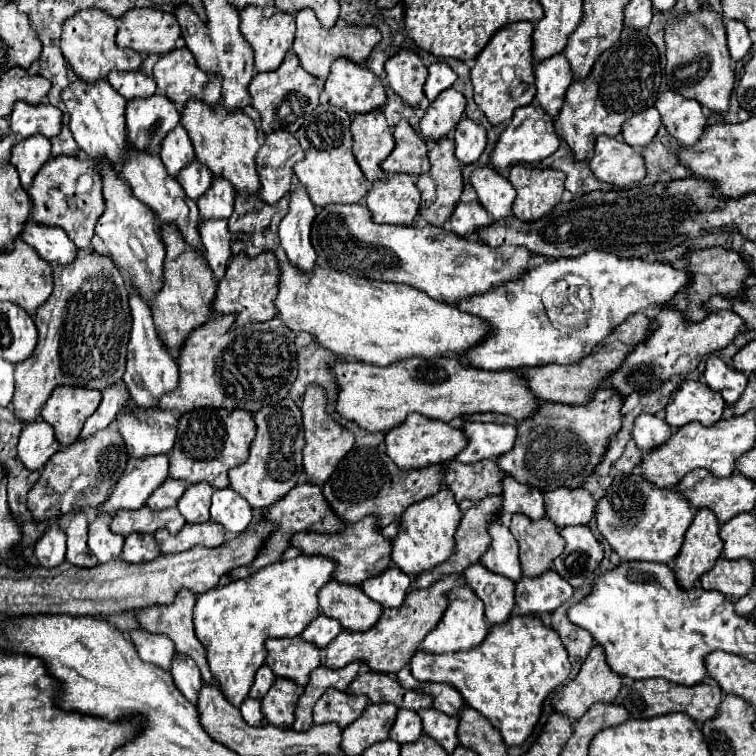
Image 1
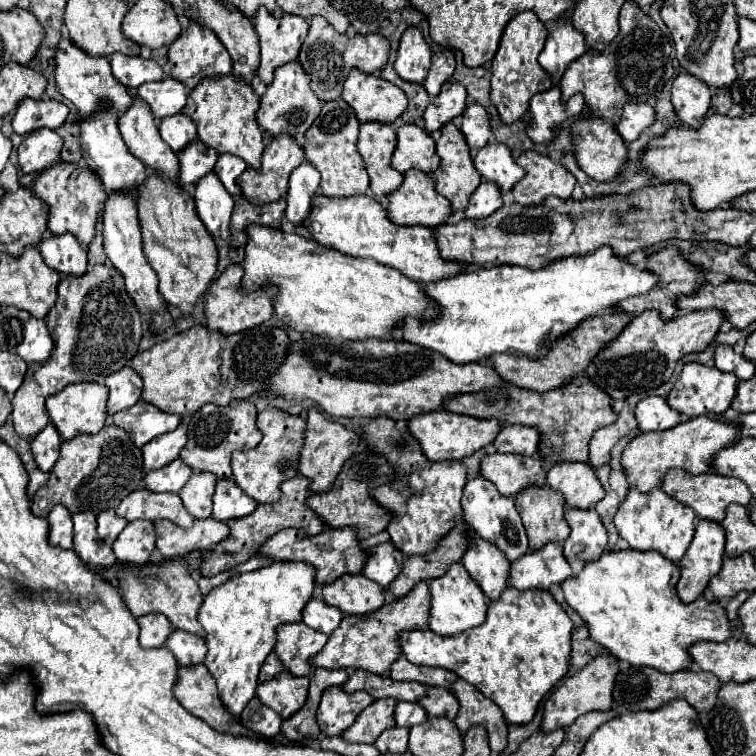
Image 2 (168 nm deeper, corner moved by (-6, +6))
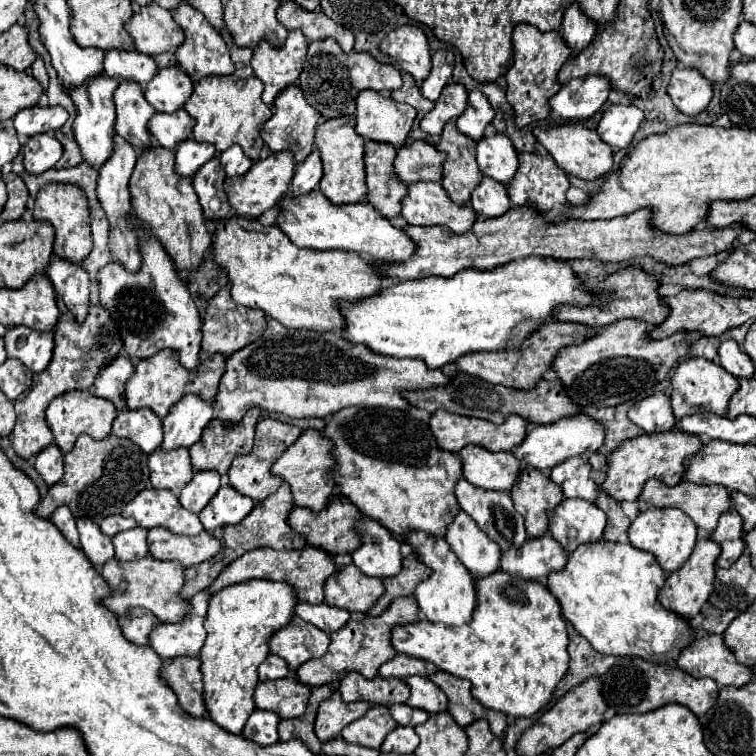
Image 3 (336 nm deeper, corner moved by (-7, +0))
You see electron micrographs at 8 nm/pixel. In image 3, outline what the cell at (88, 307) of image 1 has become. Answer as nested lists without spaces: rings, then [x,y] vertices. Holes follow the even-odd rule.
[[[99,303],[89,305],[89,315],[85,317],[85,323],[77,323],[69,311],[65,311],[57,325],[55,325],[55,351],[49,367],[37,375],[33,375],[33,385],[29,393],[23,399],[15,401],[17,411],[17,423],[13,429],[13,447],[17,455],[29,459],[31,455],[37,455],[41,449],[45,449],[49,443],[53,443],[53,433],[45,421],[45,409],[47,405],[57,397],[73,389],[89,389],[103,371],[103,367],[109,365],[121,351],[121,333],[117,331],[117,323],[113,323],[109,311],[101,307]]]

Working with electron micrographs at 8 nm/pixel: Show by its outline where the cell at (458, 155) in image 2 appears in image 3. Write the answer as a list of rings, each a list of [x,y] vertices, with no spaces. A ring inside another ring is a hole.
[[[449,121],[443,127],[437,149],[447,153],[447,159],[443,163],[443,179],[441,179],[443,189],[447,191],[453,203],[457,205],[469,203],[473,189],[483,179],[475,161],[475,141],[463,135],[455,127],[455,121]]]

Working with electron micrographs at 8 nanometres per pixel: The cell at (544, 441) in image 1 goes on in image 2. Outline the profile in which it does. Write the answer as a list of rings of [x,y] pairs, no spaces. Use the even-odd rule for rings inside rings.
[[[572,377],[564,387],[556,387],[546,393],[520,389],[516,385],[492,387],[476,393],[458,393],[444,399],[444,409],[450,413],[498,419],[502,423],[522,423],[532,425],[540,431],[540,455],[552,467],[560,461],[588,461],[588,443],[594,431],[616,421],[616,413],[610,407],[610,397],[584,381],[584,377]]]

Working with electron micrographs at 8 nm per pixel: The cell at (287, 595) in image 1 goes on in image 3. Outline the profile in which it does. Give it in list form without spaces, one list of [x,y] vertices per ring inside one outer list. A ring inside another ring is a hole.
[[[253,579],[245,581],[239,585],[229,585],[217,595],[209,599],[209,609],[205,617],[205,629],[207,629],[207,639],[201,649],[201,673],[203,673],[203,683],[205,683],[205,705],[209,711],[209,717],[221,725],[229,733],[241,733],[247,717],[253,713],[255,703],[253,703],[253,691],[257,687],[257,667],[269,657],[269,639],[275,631],[285,627],[289,619],[293,617],[297,605],[297,597],[293,595],[293,587],[287,583],[273,583],[265,579]]]

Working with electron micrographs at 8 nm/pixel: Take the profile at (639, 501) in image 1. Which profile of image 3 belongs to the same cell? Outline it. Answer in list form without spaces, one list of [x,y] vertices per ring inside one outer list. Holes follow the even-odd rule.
[[[649,507],[637,515],[637,519],[631,523],[629,531],[629,543],[637,549],[649,551],[655,555],[659,565],[665,573],[677,571],[691,555],[695,541],[697,541],[697,525],[679,509],[657,509]]]

